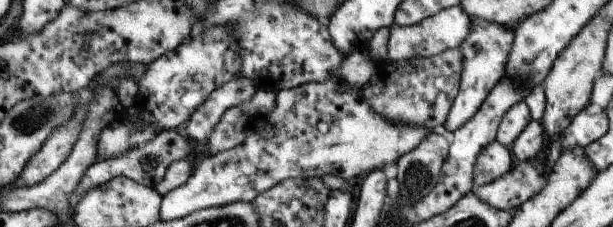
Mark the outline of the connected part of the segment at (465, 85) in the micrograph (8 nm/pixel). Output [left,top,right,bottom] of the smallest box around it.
[442,16,514,136]

